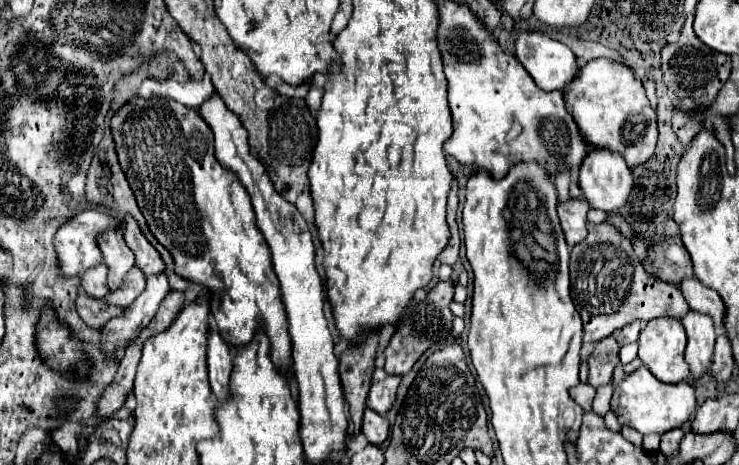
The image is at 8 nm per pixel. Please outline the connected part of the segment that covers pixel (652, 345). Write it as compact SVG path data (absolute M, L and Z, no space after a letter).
M652 319L640 333L638 357L664 383L680 383L688 379L688 365L684 361L686 331L680 319Z

